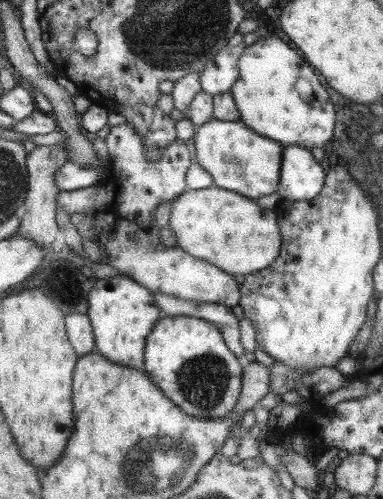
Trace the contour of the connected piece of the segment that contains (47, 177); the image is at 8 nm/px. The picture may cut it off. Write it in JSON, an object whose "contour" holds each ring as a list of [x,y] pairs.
{"contour":[[[62,138],[55,145],[39,145],[29,148],[25,159],[25,170],[27,171],[27,196],[25,196],[24,217],[20,219],[18,235],[26,238],[38,246],[48,248],[57,236],[57,225],[55,224],[56,194],[59,192],[54,183],[54,170],[66,160],[66,150],[64,149],[64,139]]]}

